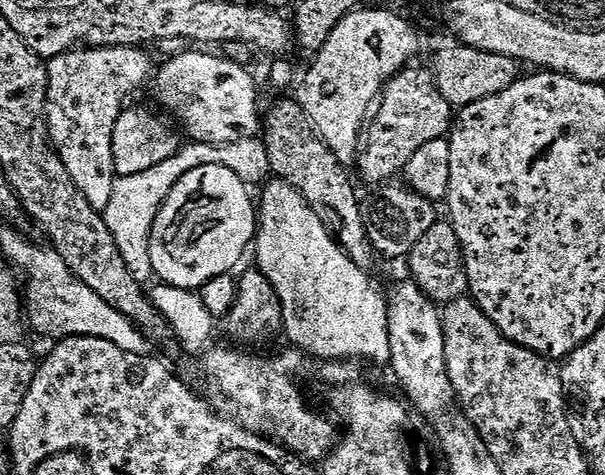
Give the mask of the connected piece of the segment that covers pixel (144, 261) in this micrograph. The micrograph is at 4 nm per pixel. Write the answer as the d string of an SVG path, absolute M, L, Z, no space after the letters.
M193 143L181 146L174 157L162 161L152 169L143 170L134 176L122 176L117 178L114 185L114 193L110 197L110 205L106 205L103 211L106 225L111 227L113 235L116 236L116 244L124 255L126 265L132 270L132 276L141 281L147 280L147 275L153 274L152 262L150 261L150 237L152 226L158 217L160 207L170 197L170 189L178 185L178 181L190 169L198 169L202 165L210 165L208 159L212 155L220 155L217 147L211 143Z

